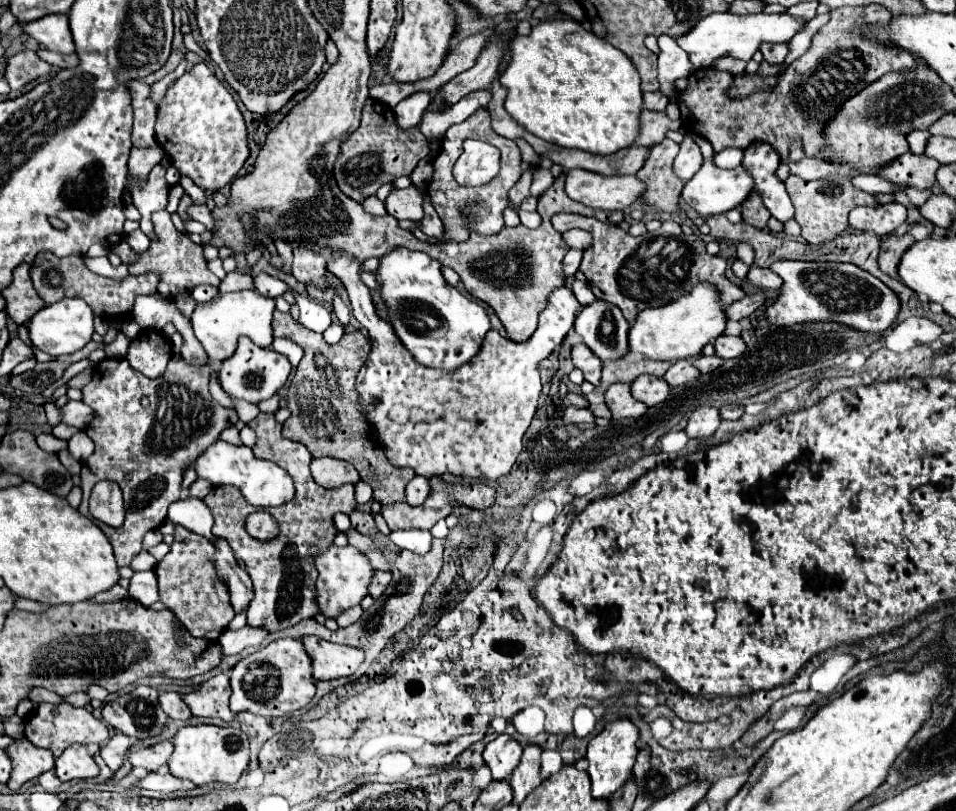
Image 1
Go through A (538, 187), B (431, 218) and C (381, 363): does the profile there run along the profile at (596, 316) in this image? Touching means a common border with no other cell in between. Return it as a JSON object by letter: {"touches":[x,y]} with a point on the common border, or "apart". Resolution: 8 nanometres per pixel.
{"A":"apart","B":"apart","C":{"touches":[576,316]}}

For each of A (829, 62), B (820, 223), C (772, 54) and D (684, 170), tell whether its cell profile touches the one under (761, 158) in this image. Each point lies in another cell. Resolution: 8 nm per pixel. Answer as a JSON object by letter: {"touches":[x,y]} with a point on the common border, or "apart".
{"A":{"touches":[769,144]},"B":{"touches":[789,198]},"C":"apart","D":"apart"}

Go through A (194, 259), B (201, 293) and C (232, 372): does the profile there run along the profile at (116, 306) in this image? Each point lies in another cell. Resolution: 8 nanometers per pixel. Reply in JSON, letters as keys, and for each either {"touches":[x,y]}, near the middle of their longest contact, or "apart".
{"A":{"touches":[147,273]},"B":"apart","C":"apart"}

